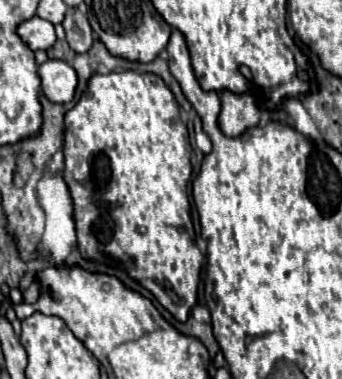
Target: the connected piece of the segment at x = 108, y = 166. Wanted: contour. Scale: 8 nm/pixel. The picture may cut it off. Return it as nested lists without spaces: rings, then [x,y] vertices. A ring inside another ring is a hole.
[[[148,72],[92,74],[78,104],[66,112],[64,124],[64,178],[74,200],[80,254],[88,260],[104,260],[104,256],[120,260],[134,280],[146,286],[174,318],[184,322],[196,304],[204,254],[194,242],[196,234],[190,218],[188,180],[192,174],[192,148],[174,94],[160,76]],[[140,226],[146,228],[144,236],[136,232]]]

